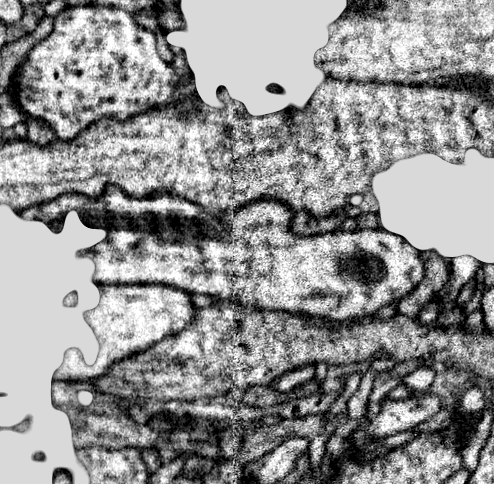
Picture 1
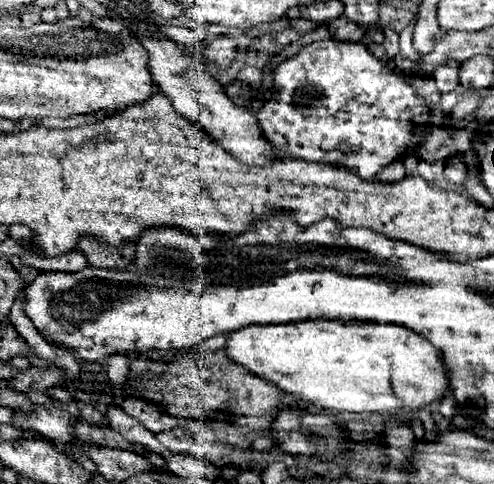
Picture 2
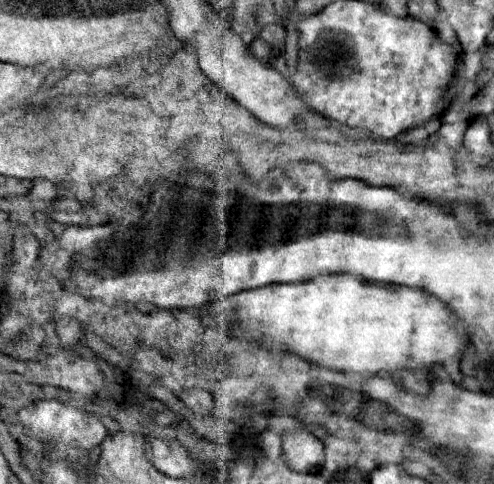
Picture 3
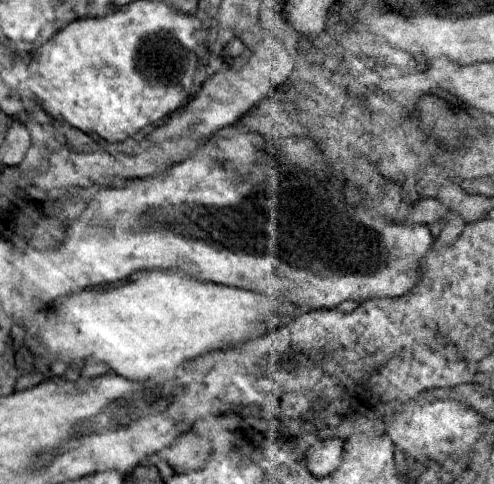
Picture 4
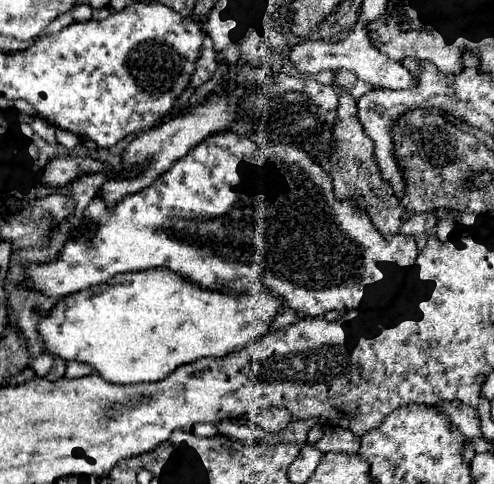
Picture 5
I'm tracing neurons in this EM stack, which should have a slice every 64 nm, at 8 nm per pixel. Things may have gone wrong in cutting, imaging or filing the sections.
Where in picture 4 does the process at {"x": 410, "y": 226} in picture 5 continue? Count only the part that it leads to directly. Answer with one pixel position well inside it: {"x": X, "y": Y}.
{"x": 426, "y": 211}

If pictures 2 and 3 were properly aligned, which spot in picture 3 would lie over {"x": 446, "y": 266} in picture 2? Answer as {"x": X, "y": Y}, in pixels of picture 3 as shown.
{"x": 468, "y": 227}

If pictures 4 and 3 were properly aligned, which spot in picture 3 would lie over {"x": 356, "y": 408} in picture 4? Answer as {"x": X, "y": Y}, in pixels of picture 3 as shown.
{"x": 137, "y": 408}

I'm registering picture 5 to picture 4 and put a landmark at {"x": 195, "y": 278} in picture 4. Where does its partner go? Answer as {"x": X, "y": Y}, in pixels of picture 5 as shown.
{"x": 180, "y": 283}

